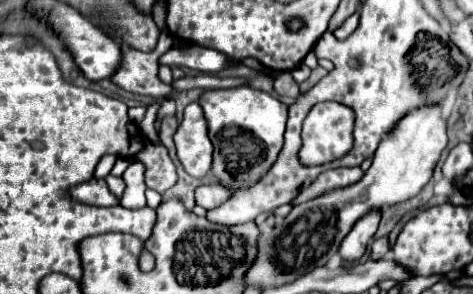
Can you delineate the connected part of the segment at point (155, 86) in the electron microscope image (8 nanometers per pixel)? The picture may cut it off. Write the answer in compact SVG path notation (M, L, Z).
M168 30L161 31L156 49L152 53L142 53L122 43L122 61L116 73L110 75L110 81L130 93L150 95L156 99L166 97L172 91L172 85L166 85L158 79L158 57L164 55L173 45L174 38Z

